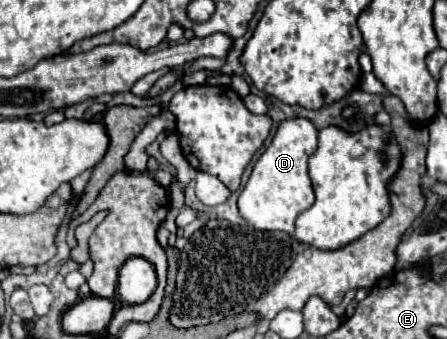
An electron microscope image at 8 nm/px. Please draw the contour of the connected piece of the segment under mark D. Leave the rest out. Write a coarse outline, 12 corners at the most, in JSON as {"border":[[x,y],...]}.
{"border":[[284,119],[238,197],[258,231],[294,231],[314,205],[318,129]]}

